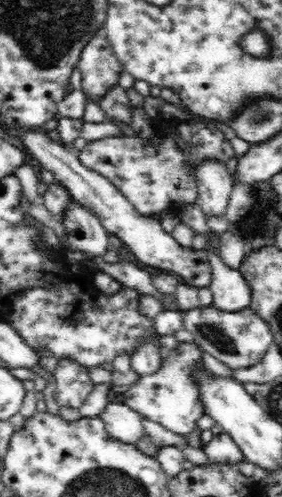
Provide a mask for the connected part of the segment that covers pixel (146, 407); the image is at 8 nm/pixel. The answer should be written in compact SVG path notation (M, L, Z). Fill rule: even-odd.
M181 342L175 349L162 356L161 367L151 375L139 375L136 383L123 392L123 400L128 408L139 414L141 421L156 421L173 433L184 438L186 445L205 451L201 441L202 430L198 428L198 419L206 414L199 398L199 383L211 373L203 366L203 350L191 342Z

